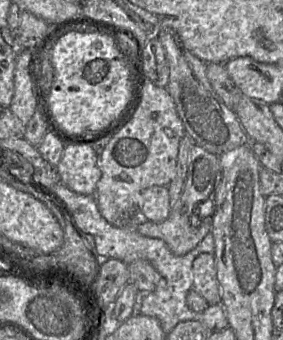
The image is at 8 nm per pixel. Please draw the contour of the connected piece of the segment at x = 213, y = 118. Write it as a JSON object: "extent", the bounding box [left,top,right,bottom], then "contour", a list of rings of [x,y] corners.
{"extent":[158,31,250,156],"contour":[[[161,31],[158,37],[165,49],[165,57],[169,66],[167,89],[174,100],[185,134],[192,138],[196,145],[217,156],[239,146],[250,144],[236,114],[226,107],[208,81],[207,63],[186,50],[179,38],[171,31]]]}

